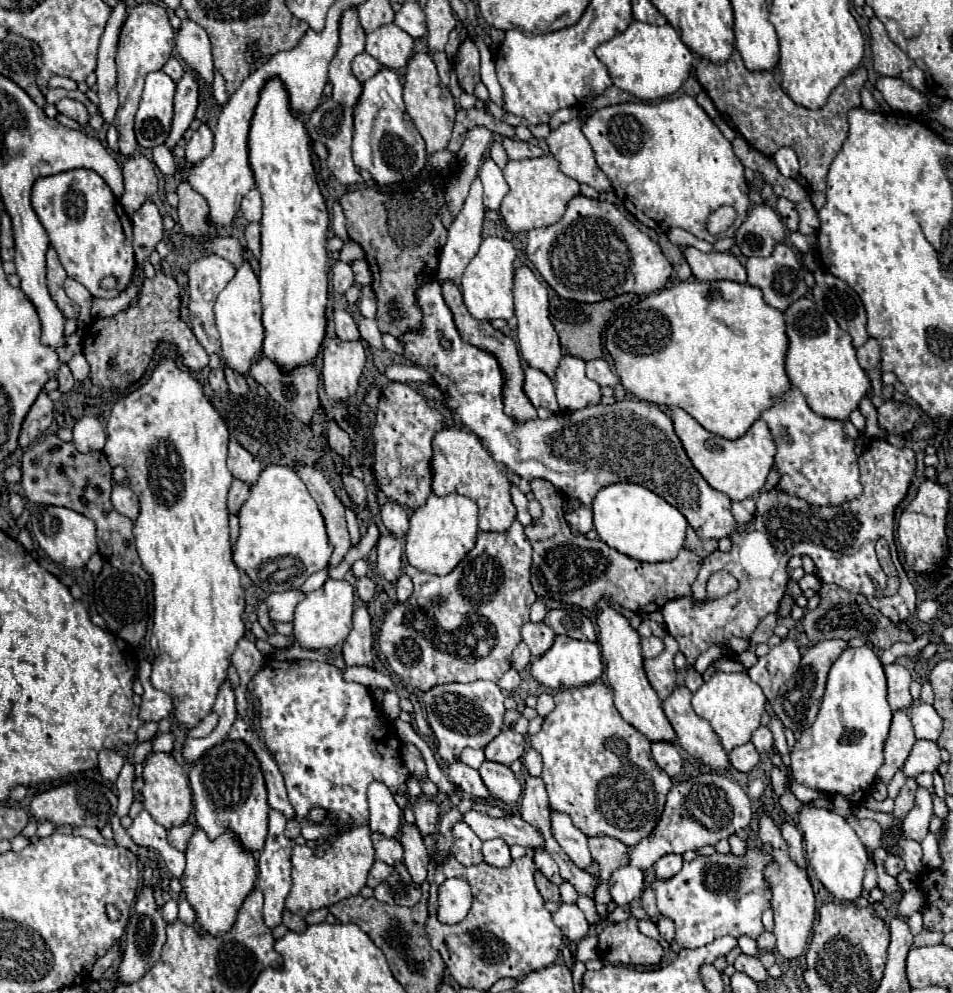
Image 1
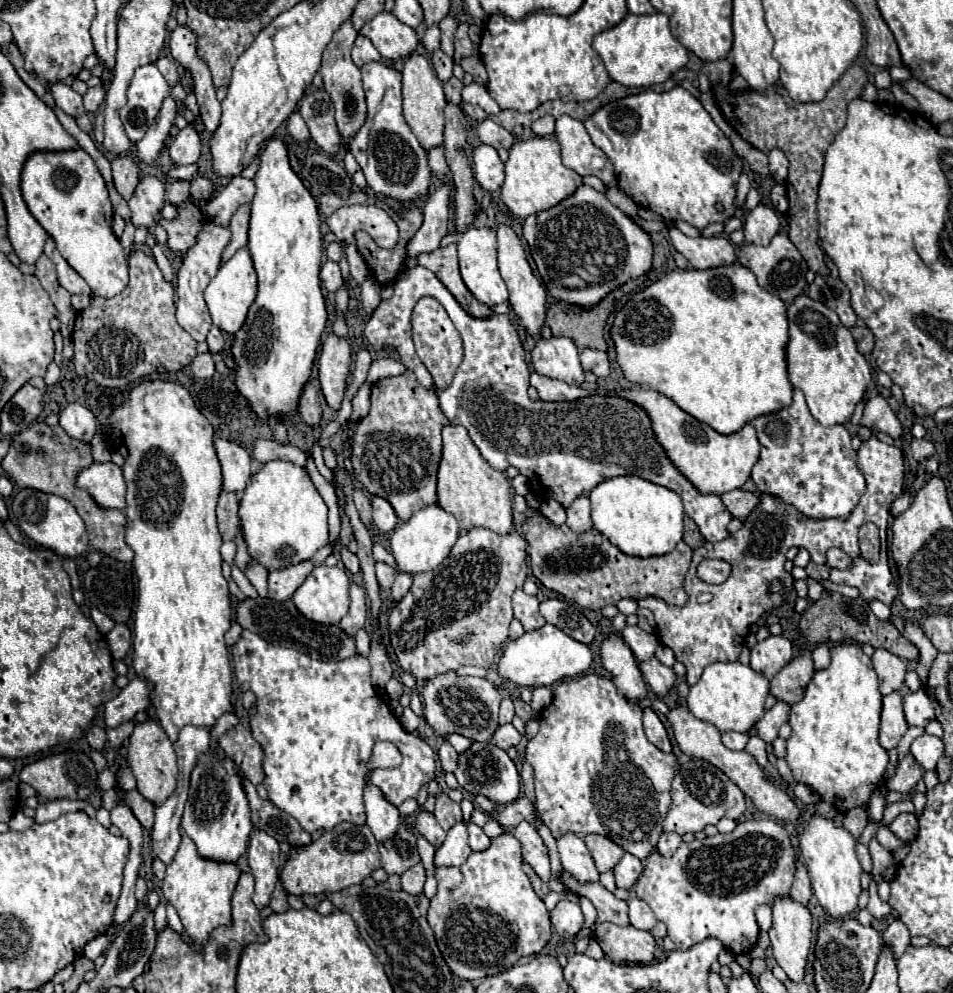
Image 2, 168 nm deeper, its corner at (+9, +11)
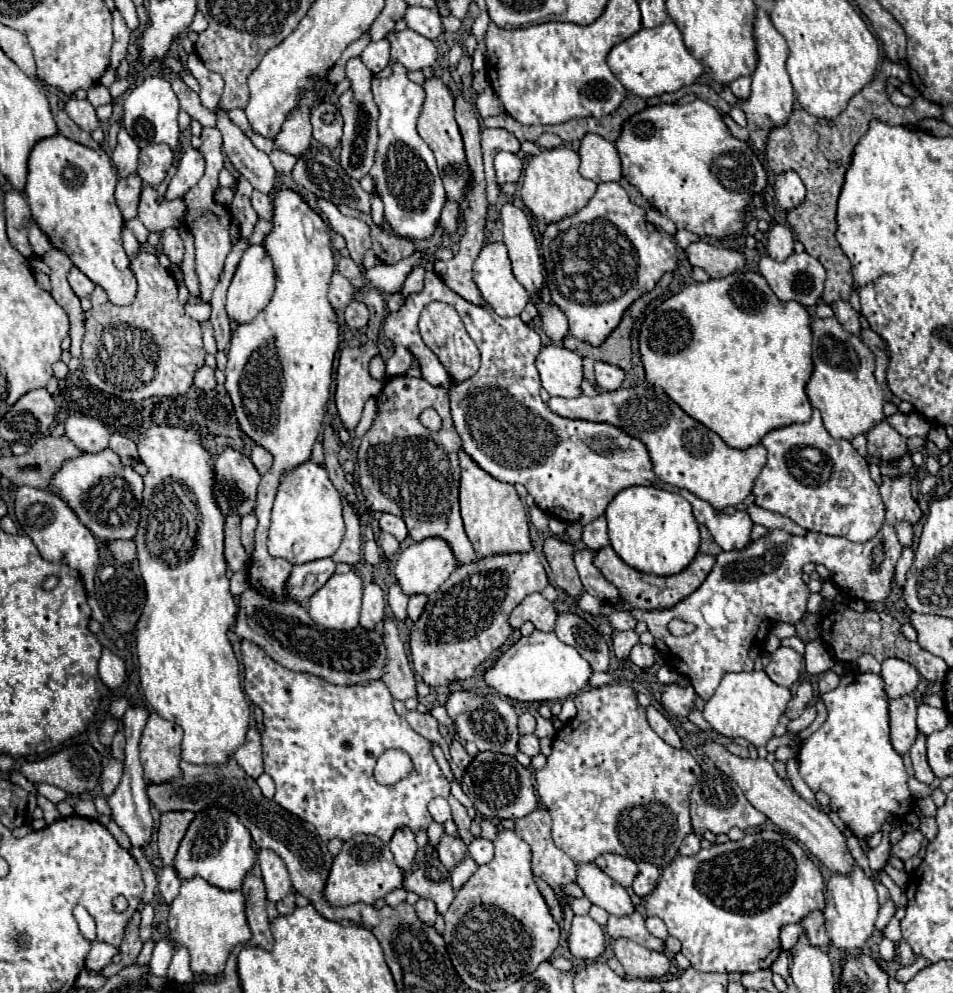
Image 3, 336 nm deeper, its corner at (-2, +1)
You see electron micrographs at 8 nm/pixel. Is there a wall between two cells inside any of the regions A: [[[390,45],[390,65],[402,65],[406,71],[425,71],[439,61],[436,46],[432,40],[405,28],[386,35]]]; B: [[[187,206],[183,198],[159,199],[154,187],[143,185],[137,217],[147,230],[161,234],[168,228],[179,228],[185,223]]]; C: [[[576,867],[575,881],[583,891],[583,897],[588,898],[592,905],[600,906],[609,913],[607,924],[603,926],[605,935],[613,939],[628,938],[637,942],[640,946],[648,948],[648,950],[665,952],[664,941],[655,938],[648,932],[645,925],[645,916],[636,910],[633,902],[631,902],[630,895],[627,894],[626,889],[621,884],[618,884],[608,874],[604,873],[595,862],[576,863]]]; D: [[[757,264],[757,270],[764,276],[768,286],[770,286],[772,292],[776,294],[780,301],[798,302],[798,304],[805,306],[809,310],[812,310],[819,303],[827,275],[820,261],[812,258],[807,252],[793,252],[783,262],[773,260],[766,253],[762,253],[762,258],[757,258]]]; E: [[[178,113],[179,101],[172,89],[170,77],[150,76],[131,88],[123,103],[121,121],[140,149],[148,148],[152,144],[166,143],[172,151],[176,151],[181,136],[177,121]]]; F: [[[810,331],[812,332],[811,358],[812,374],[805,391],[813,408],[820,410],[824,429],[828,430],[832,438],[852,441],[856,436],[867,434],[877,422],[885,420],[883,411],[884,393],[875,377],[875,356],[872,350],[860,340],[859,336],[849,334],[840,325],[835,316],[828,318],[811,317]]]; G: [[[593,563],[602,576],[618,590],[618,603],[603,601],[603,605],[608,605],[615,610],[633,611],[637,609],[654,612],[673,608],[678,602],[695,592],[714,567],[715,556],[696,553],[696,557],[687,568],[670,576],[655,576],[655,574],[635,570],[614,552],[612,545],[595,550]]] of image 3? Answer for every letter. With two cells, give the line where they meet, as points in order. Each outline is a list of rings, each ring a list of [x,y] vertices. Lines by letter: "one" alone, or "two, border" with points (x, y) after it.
A: one
B: one
C: two, border (635, 910), (623, 915), (616, 915), (614, 913), (609, 915)
D: one
E: one
F: one
G: one

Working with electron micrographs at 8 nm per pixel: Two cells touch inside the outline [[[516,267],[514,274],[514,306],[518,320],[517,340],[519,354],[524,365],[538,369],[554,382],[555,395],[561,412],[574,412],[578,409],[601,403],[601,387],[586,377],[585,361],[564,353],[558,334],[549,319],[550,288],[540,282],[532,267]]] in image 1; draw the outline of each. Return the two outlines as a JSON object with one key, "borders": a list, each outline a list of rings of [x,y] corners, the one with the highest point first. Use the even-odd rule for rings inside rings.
{"borders":[[[[528,264],[526,265],[527,267],[520,267],[518,265],[514,274],[514,306],[515,317],[518,320],[516,344],[524,365],[542,371],[552,382],[555,382],[555,372],[560,362],[562,362],[564,350],[561,348],[561,343],[553,323],[549,319],[551,291],[544,282],[540,282],[537,279],[532,271],[532,267]]],[[[564,353],[555,372],[555,395],[561,412],[601,403],[601,387],[586,377],[585,361]]]]}

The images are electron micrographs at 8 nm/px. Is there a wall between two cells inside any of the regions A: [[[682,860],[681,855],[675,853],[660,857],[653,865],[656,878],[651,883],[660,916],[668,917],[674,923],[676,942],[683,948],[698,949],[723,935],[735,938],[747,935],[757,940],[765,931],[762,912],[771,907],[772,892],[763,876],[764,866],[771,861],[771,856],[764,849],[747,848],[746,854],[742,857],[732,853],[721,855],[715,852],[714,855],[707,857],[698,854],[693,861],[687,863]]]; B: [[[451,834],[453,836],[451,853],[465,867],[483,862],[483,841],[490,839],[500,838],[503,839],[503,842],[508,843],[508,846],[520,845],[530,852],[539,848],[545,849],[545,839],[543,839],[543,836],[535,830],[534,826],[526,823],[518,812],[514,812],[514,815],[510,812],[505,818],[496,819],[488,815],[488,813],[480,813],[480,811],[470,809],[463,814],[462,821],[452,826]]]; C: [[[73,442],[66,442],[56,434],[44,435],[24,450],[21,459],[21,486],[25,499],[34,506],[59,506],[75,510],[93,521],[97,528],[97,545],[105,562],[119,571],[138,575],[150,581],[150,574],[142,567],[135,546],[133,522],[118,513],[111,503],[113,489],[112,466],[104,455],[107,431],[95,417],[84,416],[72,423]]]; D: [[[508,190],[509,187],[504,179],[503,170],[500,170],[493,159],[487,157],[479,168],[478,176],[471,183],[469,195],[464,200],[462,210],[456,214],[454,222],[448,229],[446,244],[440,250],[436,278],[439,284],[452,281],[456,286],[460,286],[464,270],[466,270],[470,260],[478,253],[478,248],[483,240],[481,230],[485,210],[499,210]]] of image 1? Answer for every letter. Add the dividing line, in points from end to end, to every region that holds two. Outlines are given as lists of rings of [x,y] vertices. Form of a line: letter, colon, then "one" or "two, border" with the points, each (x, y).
A: two, border (683, 862), (680, 870), (670, 878), (656, 878)
B: two, border (462, 820), (471, 830), (482, 841)
C: two, border (73, 441), (75, 447), (81, 452), (96, 450), (102, 452)
D: two, border (478, 175), (482, 185), (482, 203), (485, 209)

